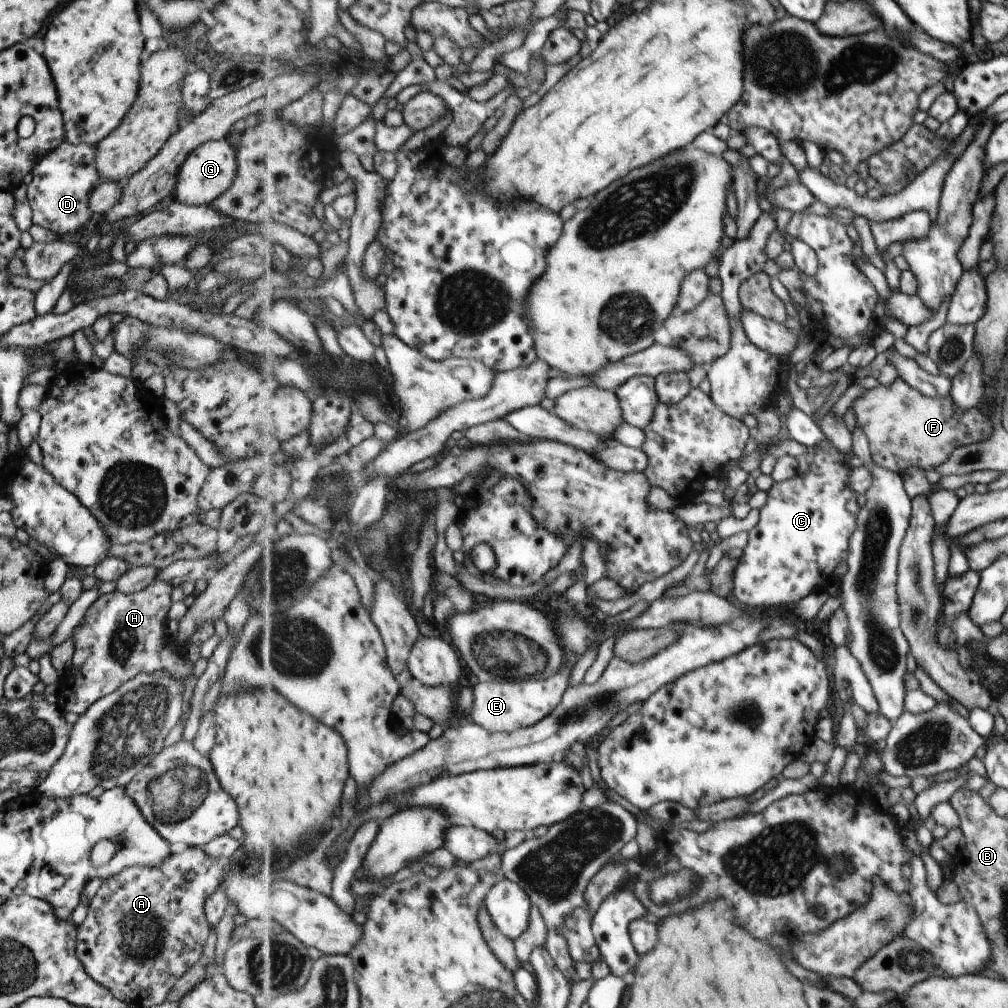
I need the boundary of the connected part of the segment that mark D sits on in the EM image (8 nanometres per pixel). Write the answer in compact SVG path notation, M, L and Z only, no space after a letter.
M65 138L53 149L41 155L31 167L31 182L26 187L26 202L30 206L32 224L47 228L60 237L83 228L92 217L88 207L89 193L101 182L94 165L95 146L81 141L72 145Z

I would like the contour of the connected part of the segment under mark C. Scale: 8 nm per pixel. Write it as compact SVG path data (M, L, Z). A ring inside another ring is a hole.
M831 440L821 441L810 459L810 470L804 476L795 476L785 482L774 483L768 490L768 501L760 510L758 523L748 532L748 545L739 558L735 572L733 596L743 602L746 609L760 611L777 608L786 611L789 604L797 604L814 591L829 586L834 580L835 570L849 558L851 534L857 530L857 516L861 506L857 492L849 486L851 466L845 452L837 452Z

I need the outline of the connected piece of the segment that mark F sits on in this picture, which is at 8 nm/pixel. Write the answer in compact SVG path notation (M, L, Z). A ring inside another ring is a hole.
M897 377L890 386L877 385L853 402L851 410L855 414L856 426L861 426L869 438L873 461L887 469L889 473L899 475L908 468L917 467L924 471L931 470L950 458L959 446L966 446L973 442L986 440L993 432L989 416L979 408L969 408L967 412L953 410L951 400L945 398L927 398L922 392L911 388L905 380Z

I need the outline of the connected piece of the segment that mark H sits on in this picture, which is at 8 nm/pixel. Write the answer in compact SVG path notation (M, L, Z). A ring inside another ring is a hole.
M154 580L146 588L135 594L103 594L87 608L85 615L75 626L71 638L73 638L73 655L71 658L71 669L63 673L57 684L57 702L55 706L61 713L71 712L81 715L87 708L103 696L112 694L121 684L128 682L139 674L155 674L163 672L169 678L177 680L183 689L185 681L192 676L193 664L186 655L173 653L175 646L173 638L163 633L163 625L170 608L170 592L172 586L165 582Z

